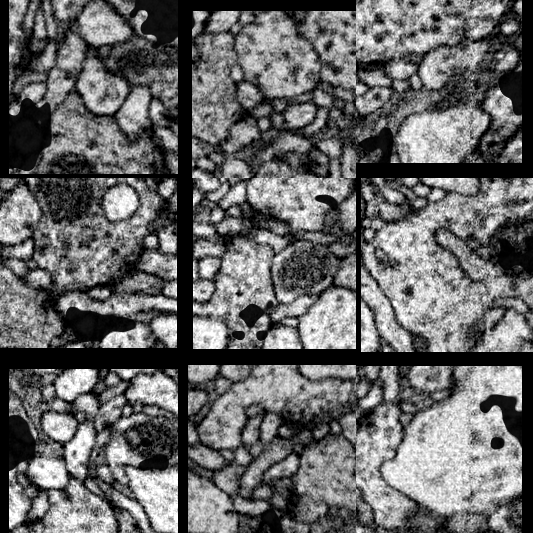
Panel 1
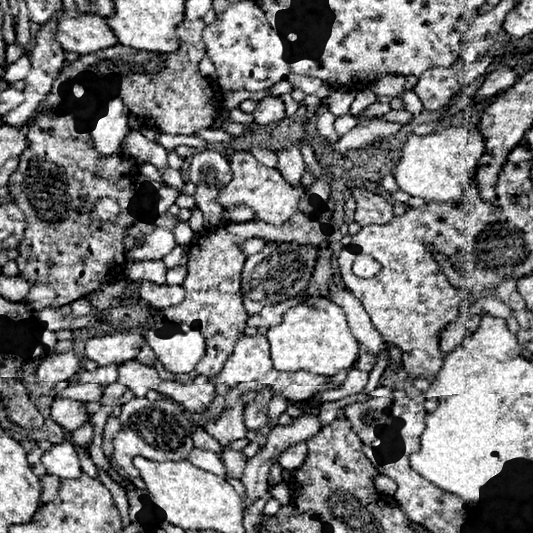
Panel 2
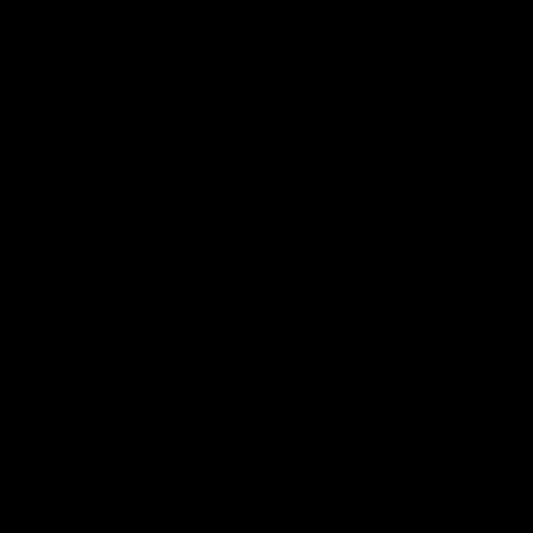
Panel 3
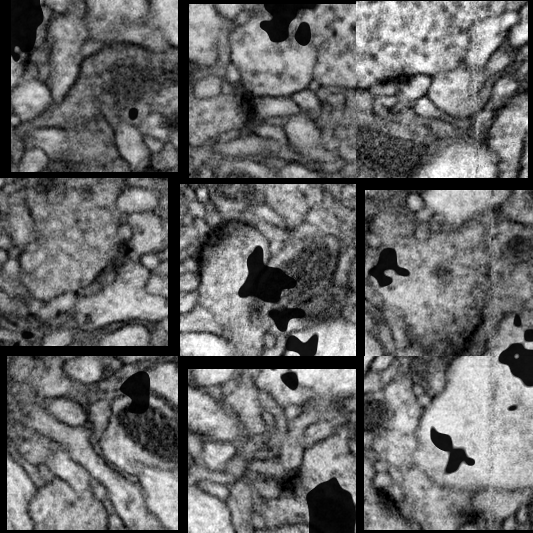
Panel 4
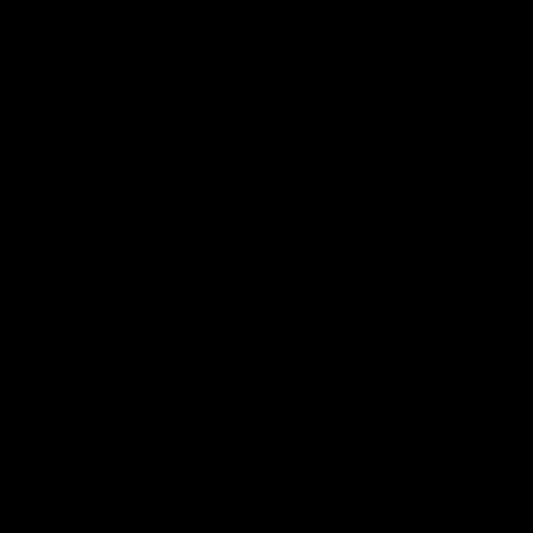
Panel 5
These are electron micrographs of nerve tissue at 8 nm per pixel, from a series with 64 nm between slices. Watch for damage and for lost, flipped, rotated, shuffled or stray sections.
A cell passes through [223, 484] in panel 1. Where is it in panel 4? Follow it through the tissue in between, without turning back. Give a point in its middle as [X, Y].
[238, 464]

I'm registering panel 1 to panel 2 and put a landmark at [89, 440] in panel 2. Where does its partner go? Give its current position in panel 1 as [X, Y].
[82, 453]

